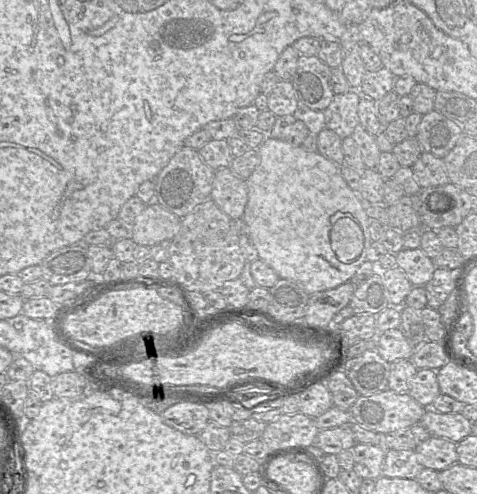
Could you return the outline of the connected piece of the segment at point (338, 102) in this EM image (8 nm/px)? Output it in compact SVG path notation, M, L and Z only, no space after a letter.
M357 90L335 94L330 105L323 111L326 128L341 139L351 137L359 124L358 104L361 94Z

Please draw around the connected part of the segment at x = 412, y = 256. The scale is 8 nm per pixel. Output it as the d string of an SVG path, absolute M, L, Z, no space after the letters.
M403 248L396 254L396 266L403 270L412 286L424 286L435 270L434 261L419 248Z

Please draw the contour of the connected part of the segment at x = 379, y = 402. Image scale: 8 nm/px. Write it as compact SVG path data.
M386 388L371 395L359 395L349 411L353 422L389 434L419 423L426 409L409 392Z

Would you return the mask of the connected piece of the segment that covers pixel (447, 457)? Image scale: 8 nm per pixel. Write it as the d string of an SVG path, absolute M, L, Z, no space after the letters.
M429 436L415 449L420 463L442 471L458 462L457 443L439 436Z

